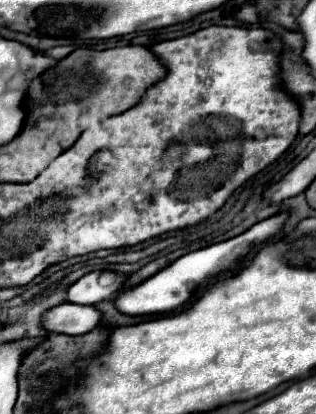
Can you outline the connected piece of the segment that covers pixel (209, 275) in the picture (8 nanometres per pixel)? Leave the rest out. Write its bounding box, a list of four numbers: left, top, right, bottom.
[114,214,288,316]

